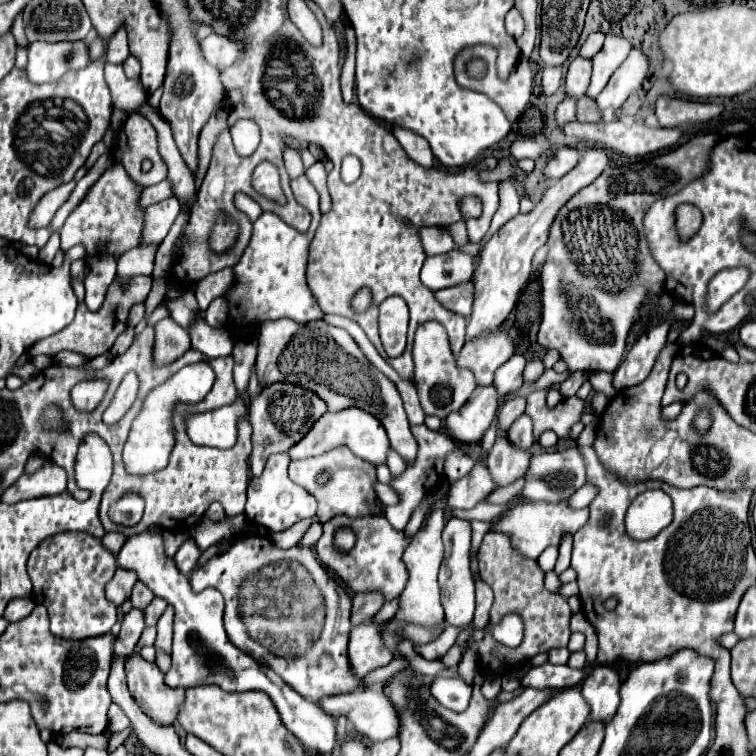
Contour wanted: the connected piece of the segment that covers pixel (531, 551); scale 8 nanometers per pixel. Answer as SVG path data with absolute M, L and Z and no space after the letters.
M520 497L498 521L492 523L492 531L504 533L510 537L512 549L528 559L538 559L540 553L554 545L558 547L562 543L562 537L576 533L588 523L588 507L586 509L572 509L568 501L528 501L526 497Z

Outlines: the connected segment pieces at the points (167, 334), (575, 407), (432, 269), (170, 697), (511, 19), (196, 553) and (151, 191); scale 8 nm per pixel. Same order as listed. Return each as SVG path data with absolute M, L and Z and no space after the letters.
M164 317L158 321L154 327L156 331L156 365L164 365L168 361L174 361L176 357L184 355L190 345L188 345L188 331L180 327L172 317Z
M542 389L542 391L534 391L526 397L528 399L526 413L534 421L534 437L538 439L540 433L546 429L552 429L558 437L568 437L572 425L578 423L584 413L586 401L582 401L578 397L568 397L568 399L562 399L554 409L548 409L546 393L548 391Z
M452 251L436 257L428 257L420 271L420 281L430 291L440 291L446 287L454 287L460 283L468 283L474 271L474 259Z
M140 655L126 659L128 689L140 709L158 725L174 725L184 703L184 689L174 689L164 683L164 673L156 663L144 661Z
M512 9L508 13L508 17L506 17L506 29L516 39L522 35L522 31L524 31L524 19L522 19L522 15L520 15L518 9Z
M188 539L188 541L182 543L182 547L176 551L174 561L176 561L176 567L180 569L180 573L190 575L192 569L196 567L198 557L200 557L200 549L196 547L196 543L194 543L192 539Z
M162 181L154 187L146 187L144 193L142 193L142 205L148 207L152 203L160 203L160 201L168 199L168 195L172 195L172 191L168 189L168 181Z

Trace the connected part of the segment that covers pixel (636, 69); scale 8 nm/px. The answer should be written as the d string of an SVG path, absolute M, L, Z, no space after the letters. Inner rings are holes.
M632 49L628 59L614 71L604 91L596 97L600 111L618 109L628 99L630 93L640 89L648 75L648 57L642 49Z

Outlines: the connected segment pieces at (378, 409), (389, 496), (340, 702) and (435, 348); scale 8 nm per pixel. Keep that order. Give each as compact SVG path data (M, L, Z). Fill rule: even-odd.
M286 317L274 321L262 321L258 327L258 359L256 359L256 371L264 375L260 377L260 385L264 387L270 385L272 381L296 381L306 389L312 389L318 397L324 397L330 411L340 411L348 407L364 409L380 419L380 423L388 433L390 445L402 457L414 457L416 439L410 433L408 417L402 399L398 397L396 385L366 359L358 343L344 329L332 325L328 327L334 329L334 343L338 345L336 349L320 349L320 337L328 333L328 329L324 327L304 329L304 325Z
M376 481L376 483L374 483L374 491L376 491L378 499L380 499L384 505L396 503L396 493L392 493L392 489L388 489L388 485L382 485L380 481Z
M352 691L342 695L324 697L318 703L332 717L346 717L356 733L368 737L370 741L386 741L398 733L398 717L392 709L388 697L382 691Z
M424 323L418 327L414 337L414 383L418 389L418 397L422 403L422 409L426 415L436 415L440 419L446 419L448 413L460 409L472 395L476 387L476 377L472 369L458 367L456 355L450 349L446 329L436 323Z

